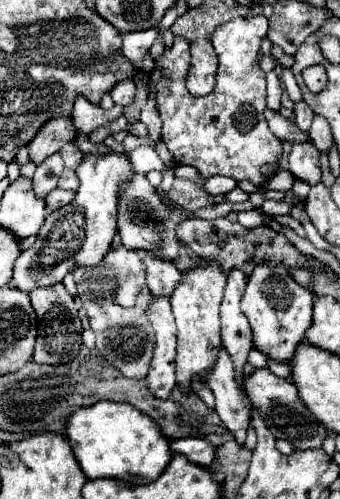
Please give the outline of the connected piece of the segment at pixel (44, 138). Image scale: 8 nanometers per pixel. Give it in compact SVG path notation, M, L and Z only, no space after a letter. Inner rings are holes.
M57 116L53 120L47 120L37 136L29 142L29 156L35 164L41 164L49 154L61 150L73 138L75 126L71 116Z

